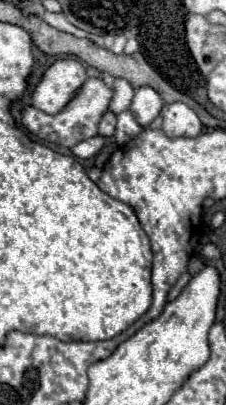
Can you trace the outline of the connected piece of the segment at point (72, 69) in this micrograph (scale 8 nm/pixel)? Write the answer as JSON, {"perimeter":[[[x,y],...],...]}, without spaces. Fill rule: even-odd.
{"perimeter":[[[60,58],[52,62],[30,96],[32,106],[48,114],[60,112],[86,78],[86,68],[74,58]]]}

